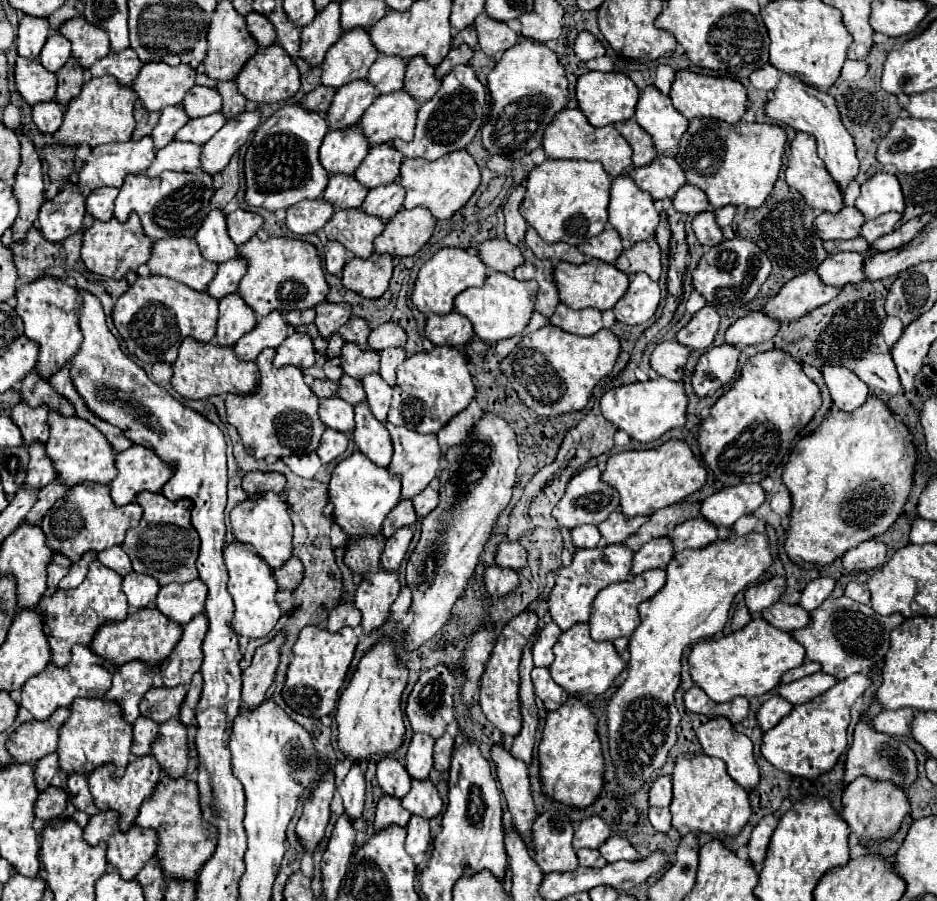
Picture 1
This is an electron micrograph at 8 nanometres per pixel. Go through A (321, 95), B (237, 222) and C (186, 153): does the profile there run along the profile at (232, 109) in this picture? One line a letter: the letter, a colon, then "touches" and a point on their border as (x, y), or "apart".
A: apart
B: apart
C: apart

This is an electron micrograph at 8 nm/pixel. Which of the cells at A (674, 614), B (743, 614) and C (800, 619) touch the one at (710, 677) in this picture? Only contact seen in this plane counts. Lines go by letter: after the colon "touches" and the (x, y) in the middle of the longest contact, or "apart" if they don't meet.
A: touches (700, 640)
B: touches (744, 626)
C: touches (773, 625)

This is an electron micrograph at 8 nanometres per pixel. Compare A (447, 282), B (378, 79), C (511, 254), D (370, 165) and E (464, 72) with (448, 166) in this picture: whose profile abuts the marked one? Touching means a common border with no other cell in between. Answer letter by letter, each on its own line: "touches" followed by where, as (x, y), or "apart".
A: apart
B: apart
C: apart
D: touches (399, 169)
E: touches (436, 158)

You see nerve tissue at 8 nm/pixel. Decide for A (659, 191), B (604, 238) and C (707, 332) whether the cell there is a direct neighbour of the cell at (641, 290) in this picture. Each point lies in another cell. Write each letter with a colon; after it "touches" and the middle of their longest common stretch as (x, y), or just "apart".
A: apart
B: apart
C: apart

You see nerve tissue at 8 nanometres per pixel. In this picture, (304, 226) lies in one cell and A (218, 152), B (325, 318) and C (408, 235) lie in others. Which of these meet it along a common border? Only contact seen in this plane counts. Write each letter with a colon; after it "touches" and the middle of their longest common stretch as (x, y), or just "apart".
A: apart
B: apart
C: apart

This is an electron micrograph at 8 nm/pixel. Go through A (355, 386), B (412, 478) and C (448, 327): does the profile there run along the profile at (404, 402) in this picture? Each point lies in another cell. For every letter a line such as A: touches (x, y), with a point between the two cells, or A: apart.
A: apart
B: touches (410, 428)
C: touches (447, 344)

